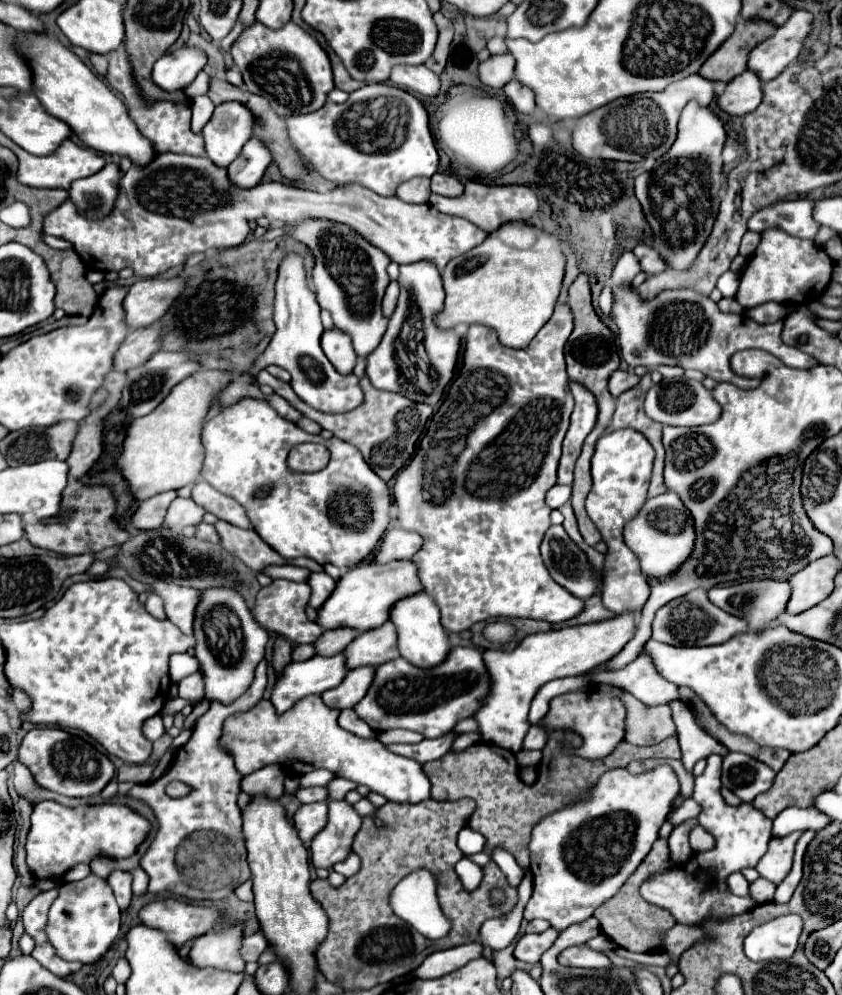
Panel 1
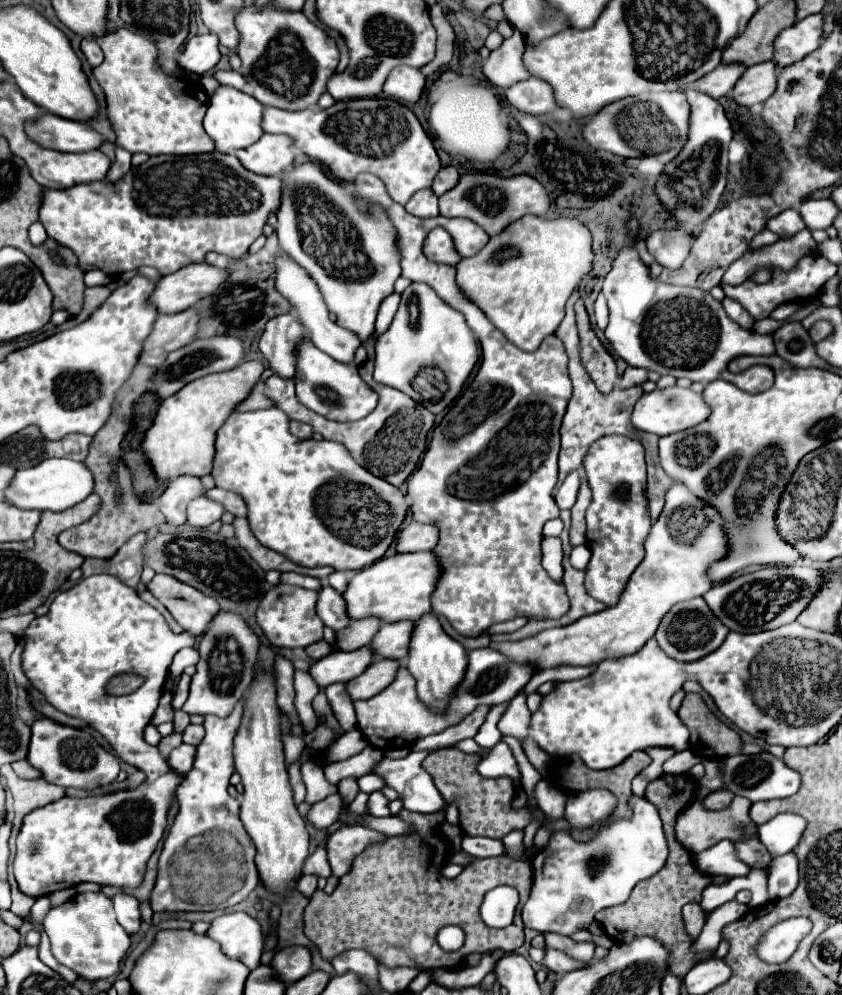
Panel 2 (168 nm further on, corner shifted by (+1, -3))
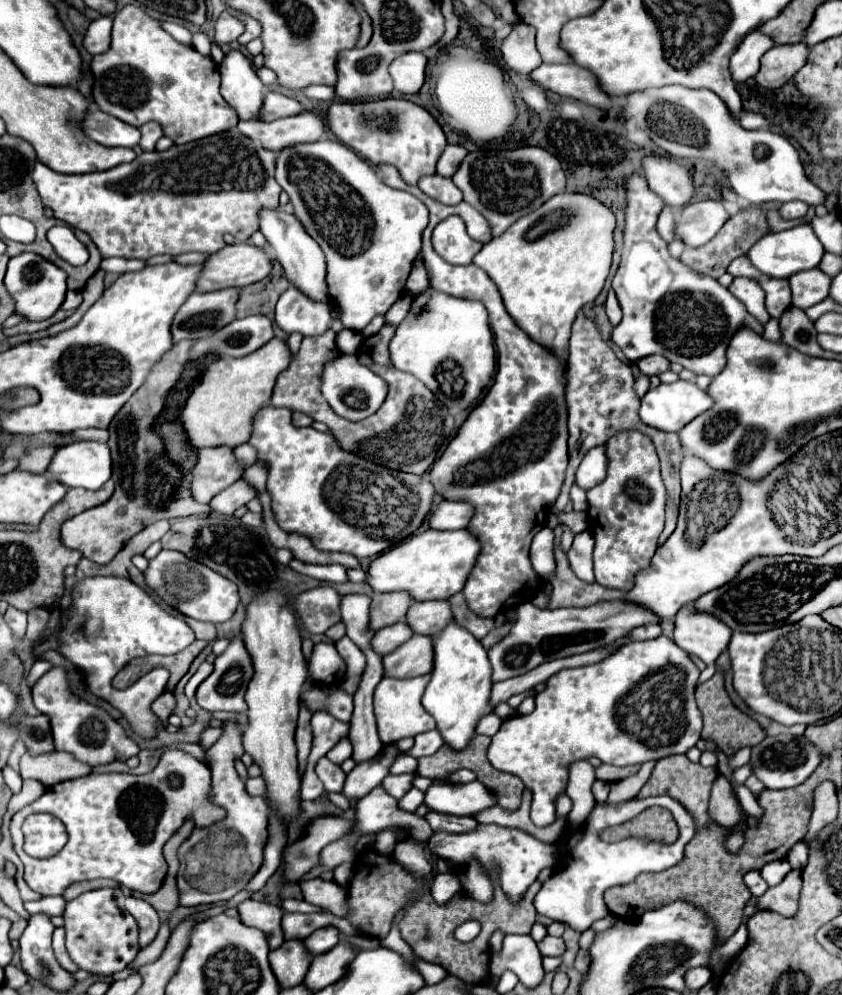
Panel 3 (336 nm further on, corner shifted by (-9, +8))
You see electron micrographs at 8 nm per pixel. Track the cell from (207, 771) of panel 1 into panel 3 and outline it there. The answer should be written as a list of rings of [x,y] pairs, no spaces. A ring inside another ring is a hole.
[[[225,723],[221,739],[207,751],[207,759],[215,761],[213,771],[213,789],[211,801],[227,809],[223,823],[195,829],[193,835],[179,847],[181,869],[179,869],[179,891],[181,905],[213,905],[219,901],[231,899],[239,893],[247,881],[257,873],[263,863],[263,845],[267,843],[267,801],[265,797],[251,797],[245,791],[245,783],[239,779],[233,761],[243,755],[241,745],[243,727],[237,723]],[[233,853],[233,855],[231,855]],[[225,865],[225,867],[223,867]]]

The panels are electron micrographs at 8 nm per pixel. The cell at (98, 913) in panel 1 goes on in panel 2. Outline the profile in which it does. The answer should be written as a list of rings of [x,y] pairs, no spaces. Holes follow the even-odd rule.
[[[83,892],[55,906],[43,918],[43,928],[51,942],[51,952],[63,966],[75,970],[81,978],[109,978],[119,970],[123,954],[129,950],[129,934],[117,924],[113,904],[103,892]]]

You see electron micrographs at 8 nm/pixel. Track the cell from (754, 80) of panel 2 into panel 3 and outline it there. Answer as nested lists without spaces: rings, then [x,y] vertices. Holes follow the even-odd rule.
[[[805,43],[793,45],[775,45],[763,55],[761,69],[755,75],[757,83],[767,89],[777,89],[785,85],[805,63],[809,47]]]

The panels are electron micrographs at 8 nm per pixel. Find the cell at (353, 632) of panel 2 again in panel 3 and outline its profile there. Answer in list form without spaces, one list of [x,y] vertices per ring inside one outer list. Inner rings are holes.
[[[395,591],[395,593],[375,593],[371,603],[371,627],[381,629],[393,625],[401,617],[405,617],[407,609],[415,599],[409,593]]]

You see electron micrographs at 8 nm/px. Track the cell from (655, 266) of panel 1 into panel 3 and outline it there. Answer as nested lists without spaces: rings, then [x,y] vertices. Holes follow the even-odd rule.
[[[699,201],[683,207],[675,235],[687,247],[697,247],[711,241],[723,223],[729,219],[721,201]]]

